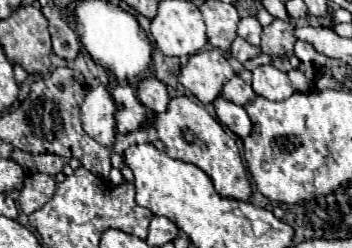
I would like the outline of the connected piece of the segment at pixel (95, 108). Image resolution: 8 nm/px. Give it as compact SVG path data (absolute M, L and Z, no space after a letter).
M104 86L92 88L82 104L82 126L102 146L112 146L116 138L116 104Z

